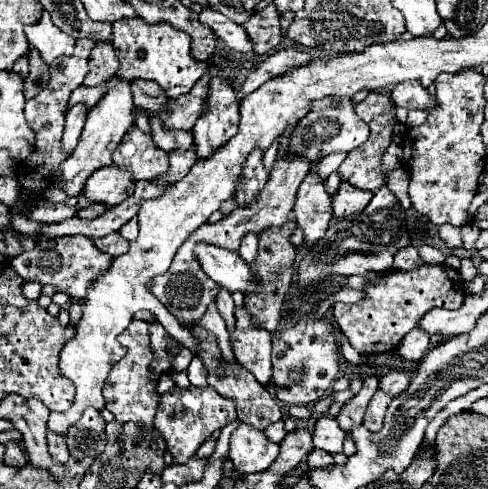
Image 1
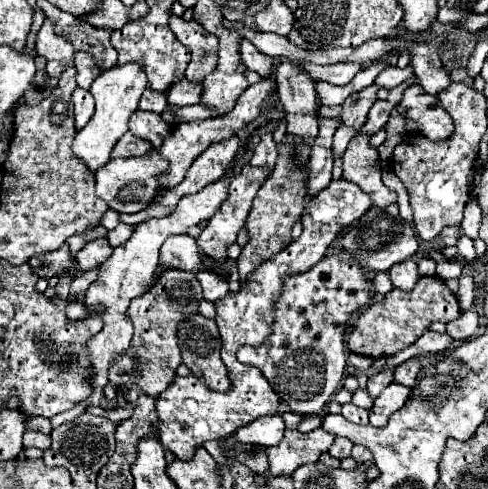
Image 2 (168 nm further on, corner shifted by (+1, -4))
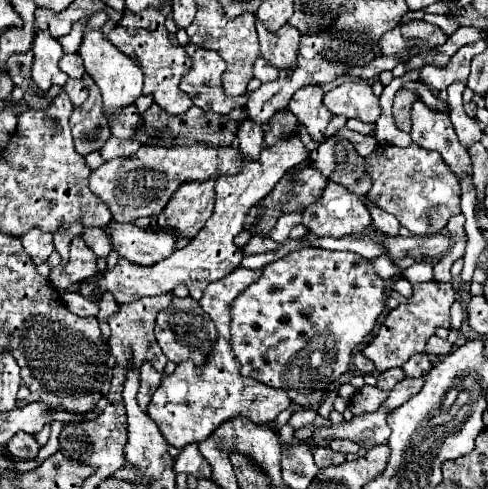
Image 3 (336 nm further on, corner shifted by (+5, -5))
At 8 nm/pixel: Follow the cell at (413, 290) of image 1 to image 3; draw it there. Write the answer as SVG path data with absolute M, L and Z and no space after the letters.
M424 282L414 284L414 294L406 304L394 308L376 338L362 350L366 358L370 358L376 366L376 372L386 372L390 368L402 366L412 354L424 352L424 346L430 336L436 334L438 328L450 328L450 306L454 304L454 288L448 282Z

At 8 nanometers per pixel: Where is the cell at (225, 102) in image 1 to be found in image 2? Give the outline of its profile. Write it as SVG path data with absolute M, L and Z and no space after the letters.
M232 135L230 139L212 143L192 163L192 167L186 173L184 181L180 185L176 185L174 189L170 189L170 193L166 195L166 201L162 201L162 205L154 205L154 209L144 209L144 211L140 211L136 215L120 213L120 223L138 225L138 221L144 221L146 217L166 215L170 209L174 209L174 205L178 203L180 197L190 195L190 193L198 193L198 189L206 187L208 183L218 181L218 177L222 177L222 173L226 173L226 169L230 167L230 161L234 161L234 157L238 155L240 147L242 147L242 141L238 139L238 135Z

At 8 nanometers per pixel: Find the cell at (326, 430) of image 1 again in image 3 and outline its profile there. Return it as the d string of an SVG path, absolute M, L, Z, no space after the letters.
M332 440L330 448L334 452L342 452L342 454L350 454L350 452L358 452L360 450L360 446L356 442L352 442L352 440Z

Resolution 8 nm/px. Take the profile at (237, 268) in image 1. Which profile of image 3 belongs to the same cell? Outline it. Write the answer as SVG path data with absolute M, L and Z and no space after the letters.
M110 220L104 230L110 236L112 250L116 250L122 258L128 258L130 262L142 266L152 266L164 260L172 254L172 246L176 244L176 238L172 234L144 230L134 224L120 224L114 220Z

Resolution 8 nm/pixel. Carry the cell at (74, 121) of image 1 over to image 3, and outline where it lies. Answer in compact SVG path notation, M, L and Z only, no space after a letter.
M70 78L62 88L64 88L64 92L70 96L70 100L72 100L74 106L80 106L80 104L88 98L88 88L84 86L82 80L72 80L72 78Z

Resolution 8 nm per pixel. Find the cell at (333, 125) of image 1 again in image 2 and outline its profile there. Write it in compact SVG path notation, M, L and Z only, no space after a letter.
M370 85L362 91L356 91L350 97L346 97L346 101L342 105L320 107L318 115L322 119L338 119L340 125L346 125L346 127L352 127L358 131L358 129L362 129L362 125L368 119L368 111L376 101L376 91L378 91L378 87Z

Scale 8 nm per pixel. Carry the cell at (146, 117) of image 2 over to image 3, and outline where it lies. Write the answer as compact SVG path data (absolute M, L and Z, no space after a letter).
M134 104L126 106L120 110L120 114L110 122L110 130L112 130L112 136L116 138L134 138L134 130L138 126L138 110Z

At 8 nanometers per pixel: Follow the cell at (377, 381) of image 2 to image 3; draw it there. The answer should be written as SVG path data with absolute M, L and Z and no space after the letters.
M390 368L390 370L386 370L386 372L382 372L382 374L378 374L378 388L380 390L386 390L386 392L390 392L398 382L402 382L406 378L406 374L404 374L404 370L402 368Z

